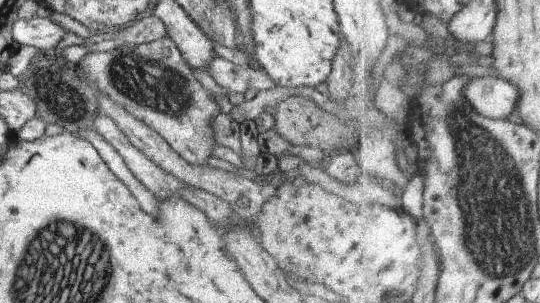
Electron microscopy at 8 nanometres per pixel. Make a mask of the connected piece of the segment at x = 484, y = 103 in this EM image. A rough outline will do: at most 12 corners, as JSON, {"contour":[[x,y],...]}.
{"contour":[[498,75],[463,91],[485,116],[507,119],[523,94]]}

